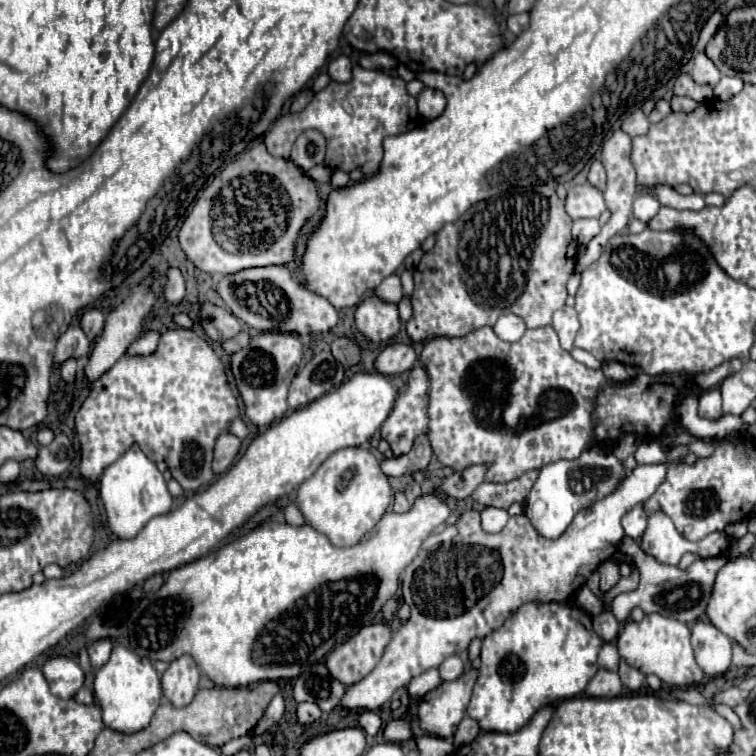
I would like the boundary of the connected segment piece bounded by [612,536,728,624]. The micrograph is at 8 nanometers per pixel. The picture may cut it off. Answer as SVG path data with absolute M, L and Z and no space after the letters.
M628 536L622 538L620 550L624 554L630 554L636 560L636 566L640 570L640 586L632 592L618 594L614 598L612 612L618 622L626 622L630 616L630 610L640 606L644 610L644 614L662 614L662 616L672 616L684 624L694 624L696 620L704 618L706 608L708 608L708 600L714 590L716 574L728 562L726 558L718 556L718 558L708 558L708 560L696 560L690 568L680 570L678 566L666 566L666 564L656 562L652 556L644 554L640 550L640 546Z

